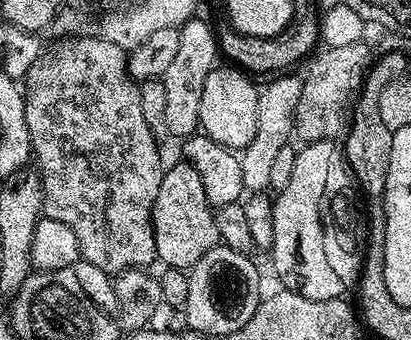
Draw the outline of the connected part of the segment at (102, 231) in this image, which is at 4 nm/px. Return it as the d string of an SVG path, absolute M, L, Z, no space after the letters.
M93 33L81 37L63 38L55 51L47 50L38 58L24 78L24 94L26 97L26 124L30 134L32 159L38 162L37 174L40 176L42 187L42 212L45 218L60 221L60 225L68 225L72 233L76 233L76 241L80 245L80 253L85 262L90 262L98 271L117 273L131 269L146 269L157 260L156 237L152 225L152 209L156 201L156 193L160 193L160 181L164 170L162 155L158 152L159 140L148 129L148 121L144 121L144 108L140 105L140 86L130 77L128 51L120 45L98 38Z

